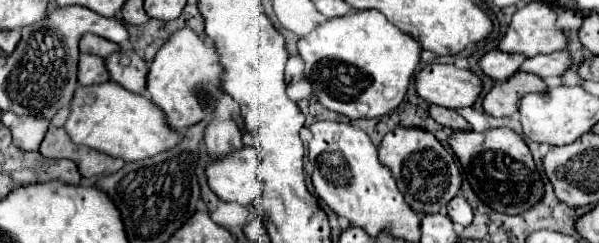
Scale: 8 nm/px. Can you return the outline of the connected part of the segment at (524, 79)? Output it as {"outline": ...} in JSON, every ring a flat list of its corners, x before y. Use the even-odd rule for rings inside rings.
{"outline":[[515,72,505,82,497,82,485,96,483,96,483,110,489,116,511,116,517,112,519,98,529,92,545,92,545,82,527,72]]}

